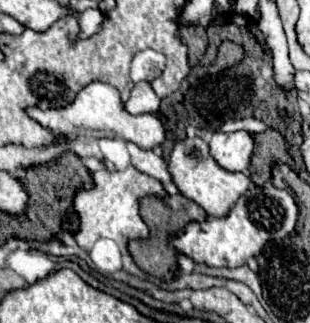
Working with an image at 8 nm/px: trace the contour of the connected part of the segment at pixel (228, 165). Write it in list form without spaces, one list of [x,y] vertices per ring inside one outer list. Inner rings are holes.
[[[248,131],[214,133],[210,141],[212,157],[226,171],[250,173],[250,157],[254,151],[254,135]]]

